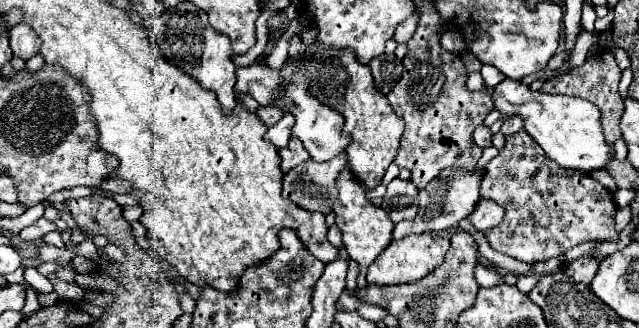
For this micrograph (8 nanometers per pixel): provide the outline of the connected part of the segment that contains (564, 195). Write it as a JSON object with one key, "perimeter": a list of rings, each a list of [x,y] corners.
{"perimeter":[[[519,130],[505,138],[505,146],[485,166],[481,198],[505,208],[503,222],[485,232],[493,250],[501,250],[521,262],[543,262],[557,258],[569,248],[589,240],[617,240],[615,210],[611,194],[595,178],[563,170],[549,160],[539,144]]]}

